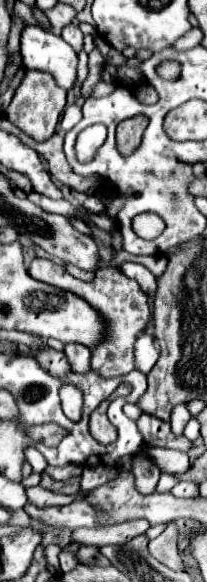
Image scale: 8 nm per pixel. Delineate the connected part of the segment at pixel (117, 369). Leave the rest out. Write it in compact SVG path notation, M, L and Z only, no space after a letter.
M48 259L32 261L28 273L36 281L42 281L62 291L70 291L78 295L100 313L106 329L104 329L102 341L92 347L90 367L94 373L98 373L104 379L110 379L110 377L122 377L134 369L134 353L132 353L134 341L138 339L138 333L146 329L148 319L150 319L148 295L140 289L140 285L134 279L126 277L118 267L106 267L106 269L96 271L92 281L80 281L80 279L74 279L70 273L66 273L62 265L52 263Z

